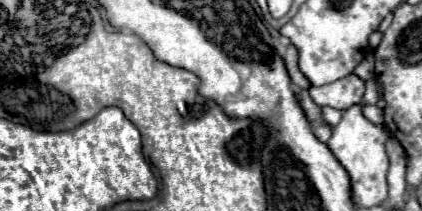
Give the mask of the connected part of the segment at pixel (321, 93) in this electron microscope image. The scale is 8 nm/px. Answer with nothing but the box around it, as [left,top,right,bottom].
[309,73,365,109]

